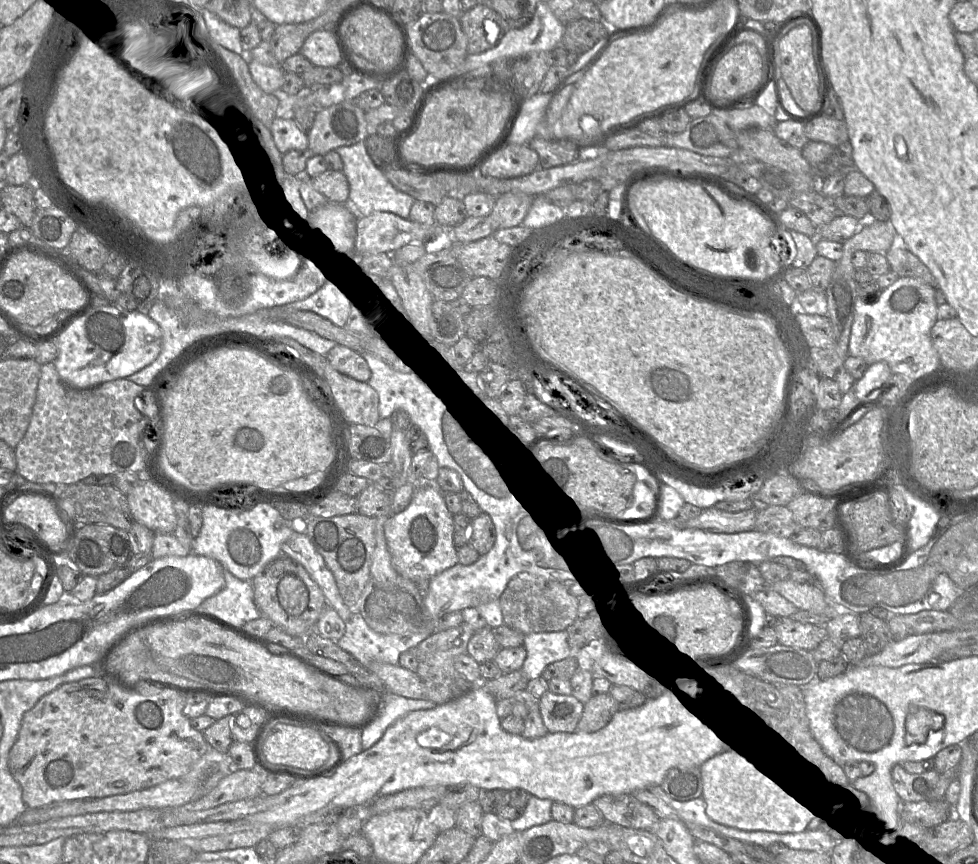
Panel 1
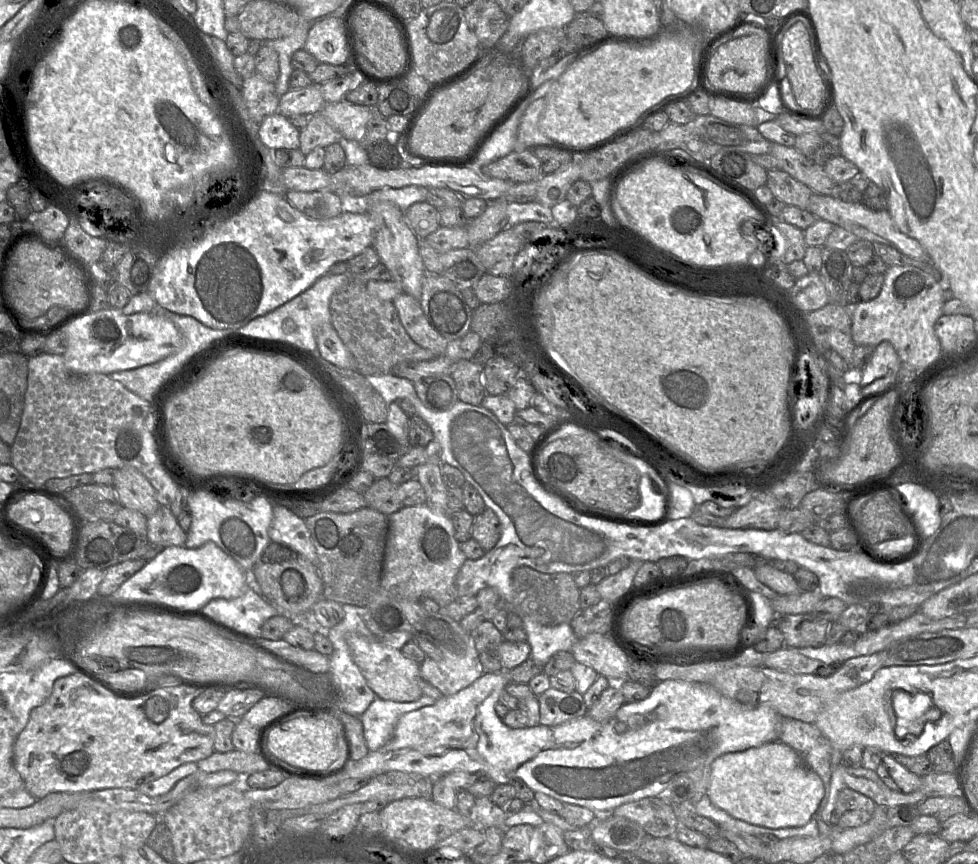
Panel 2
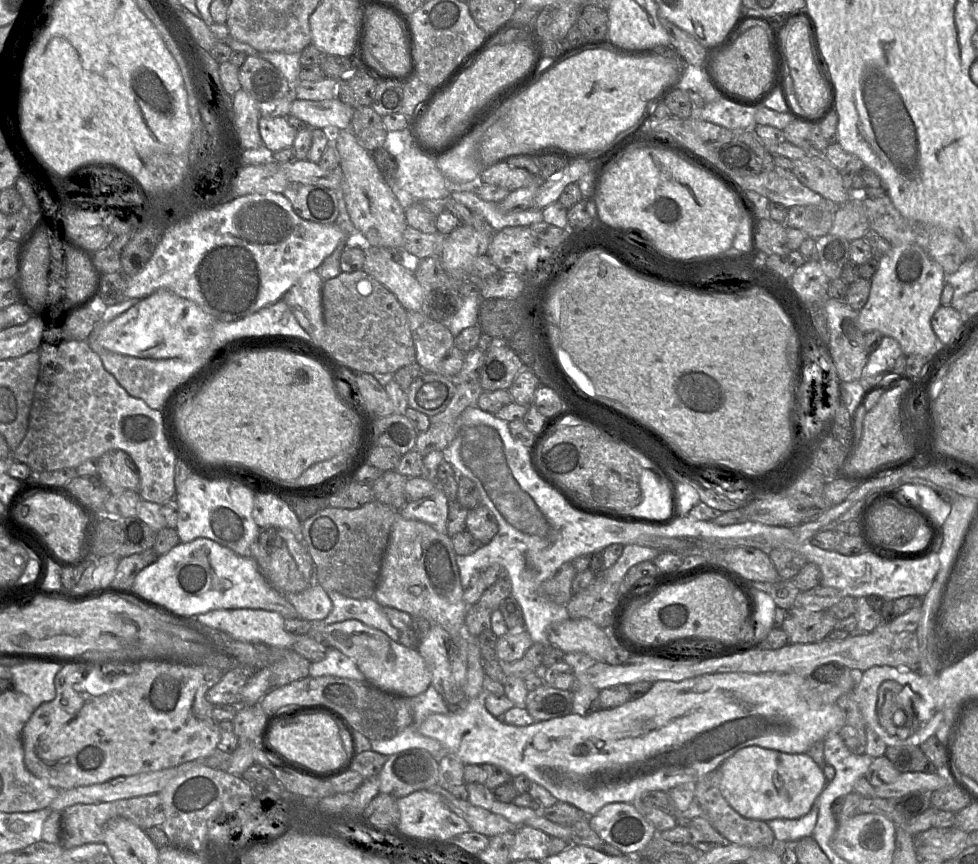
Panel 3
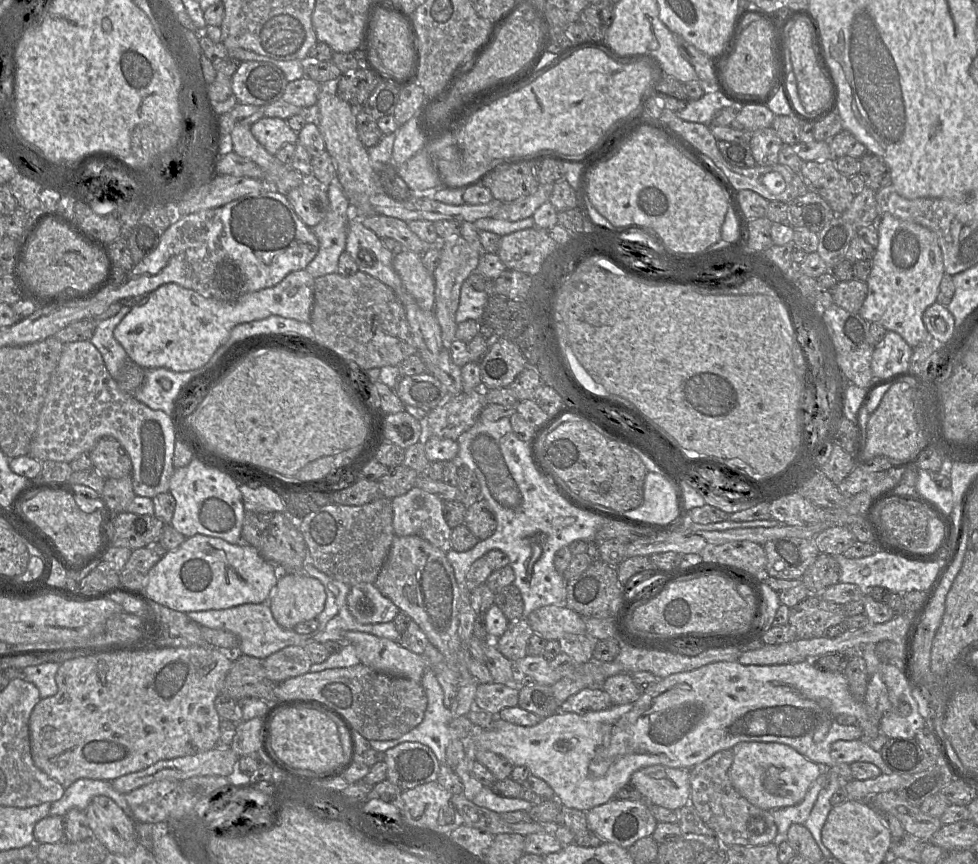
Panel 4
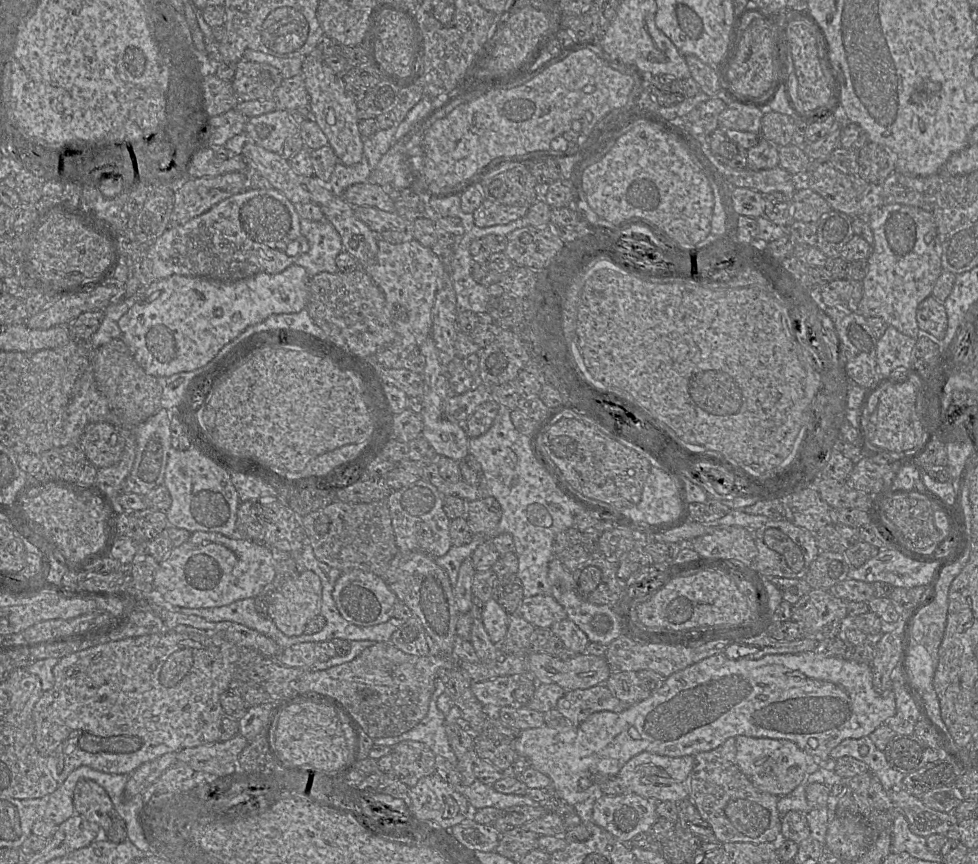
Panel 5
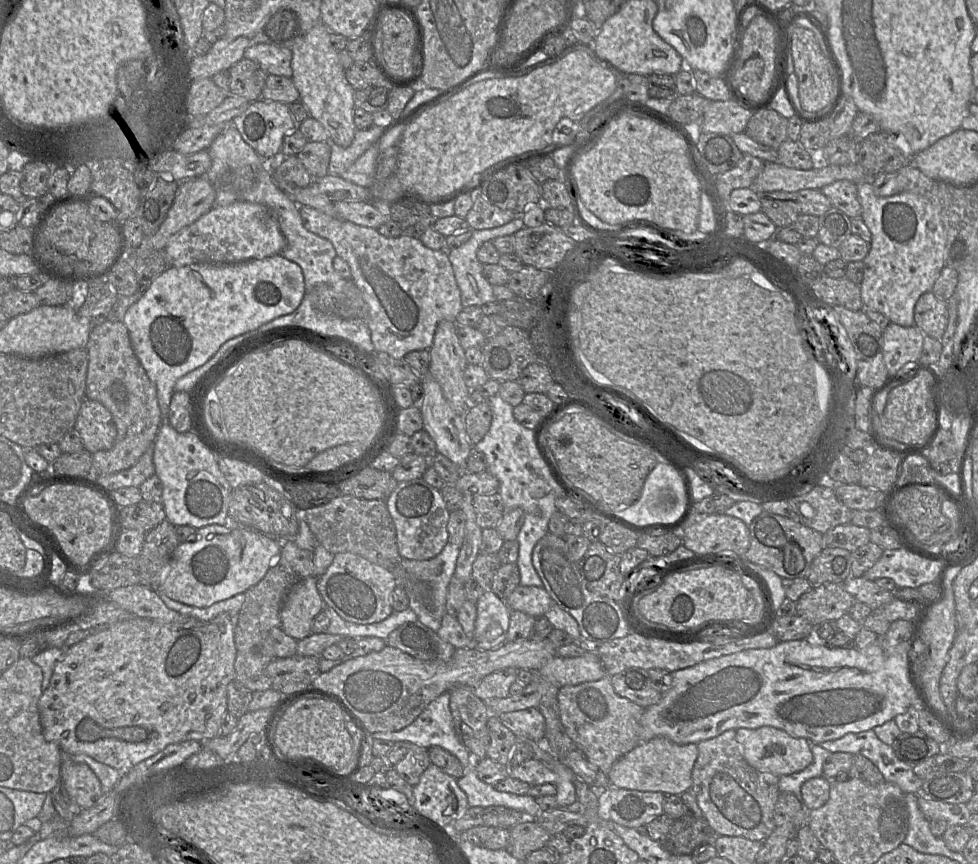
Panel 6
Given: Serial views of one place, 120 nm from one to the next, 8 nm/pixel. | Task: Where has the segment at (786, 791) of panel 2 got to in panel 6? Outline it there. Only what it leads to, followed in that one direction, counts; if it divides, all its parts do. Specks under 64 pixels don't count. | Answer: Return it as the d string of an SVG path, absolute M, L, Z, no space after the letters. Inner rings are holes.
M761 726L754 729L738 728L735 732L745 760L759 771L771 772L780 777L801 771L813 761L809 739L792 737L784 730L772 726Z

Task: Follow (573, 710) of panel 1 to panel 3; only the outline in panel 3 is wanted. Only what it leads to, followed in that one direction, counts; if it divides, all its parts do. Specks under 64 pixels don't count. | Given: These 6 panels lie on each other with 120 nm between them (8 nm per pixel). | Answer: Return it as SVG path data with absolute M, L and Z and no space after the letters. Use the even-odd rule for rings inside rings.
M543 683L528 691L525 701L527 712L535 721L546 721L572 713L573 691L562 690Z

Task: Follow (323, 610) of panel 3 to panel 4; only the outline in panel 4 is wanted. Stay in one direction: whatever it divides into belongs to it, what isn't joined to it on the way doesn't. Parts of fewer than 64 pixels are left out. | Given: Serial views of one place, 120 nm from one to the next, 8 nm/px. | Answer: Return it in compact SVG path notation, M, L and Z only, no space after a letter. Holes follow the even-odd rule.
M302 571L281 572L269 599L275 621L285 629L316 619L323 611L326 593L321 582Z

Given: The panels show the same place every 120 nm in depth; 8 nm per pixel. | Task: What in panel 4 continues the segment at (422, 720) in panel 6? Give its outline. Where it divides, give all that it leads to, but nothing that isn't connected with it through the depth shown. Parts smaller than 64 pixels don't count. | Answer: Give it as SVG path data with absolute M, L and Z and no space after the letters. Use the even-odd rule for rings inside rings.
M429 667L424 672L420 681L427 697L427 708L423 721L415 728L405 733L401 737L387 741L369 741L371 749L385 753L387 750L396 747L404 742L417 742L431 749L440 764L445 764L446 748L452 739L466 741L470 745L472 728L475 726L466 716L454 718L451 711L443 704L443 690L436 678L435 673Z

